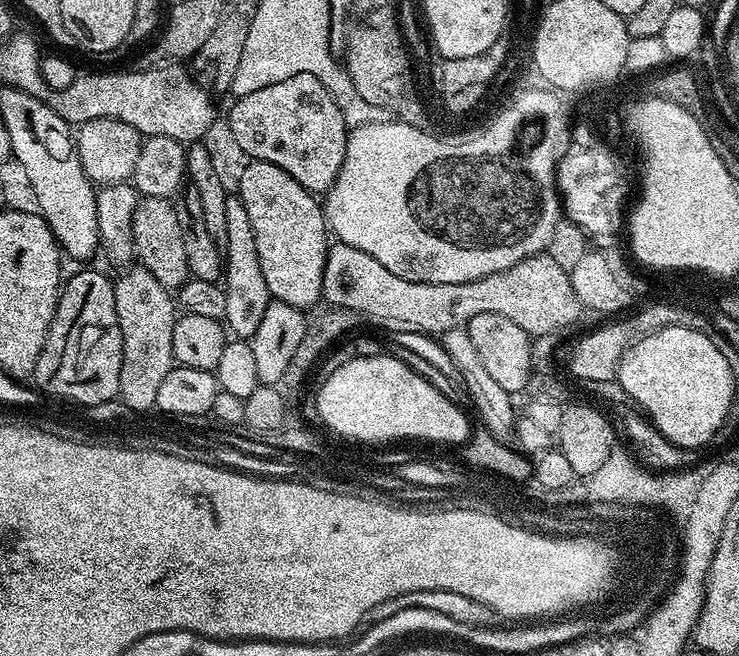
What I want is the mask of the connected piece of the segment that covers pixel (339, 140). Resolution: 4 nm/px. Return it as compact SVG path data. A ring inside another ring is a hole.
M294 74L284 82L272 83L251 94L237 97L226 119L241 150L254 160L271 162L290 174L303 188L313 194L324 194L332 188L348 145L348 125L326 86L314 74Z

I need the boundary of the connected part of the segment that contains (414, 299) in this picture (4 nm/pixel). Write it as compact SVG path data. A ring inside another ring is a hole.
M336 242L328 249L326 266L322 274L323 299L329 300L333 309L344 309L356 312L365 321L373 320L380 328L389 328L389 333L402 331L423 332L428 336L439 337L446 330L467 325L474 314L502 314L502 318L510 318L510 322L518 322L522 330L535 338L551 332L564 332L579 318L582 313L580 300L574 294L572 277L567 267L563 268L549 254L531 256L501 272L490 274L486 278L478 278L474 282L461 284L428 284L422 282L406 282L406 278L398 278L378 262L378 258L370 258L363 250L354 250L354 246Z

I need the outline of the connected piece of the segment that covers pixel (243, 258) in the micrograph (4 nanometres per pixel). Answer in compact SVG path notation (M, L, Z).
M229 195L226 202L227 241L222 249L224 274L222 287L226 294L226 314L223 323L233 337L251 341L254 330L262 323L262 314L266 314L269 302L266 277L262 274L262 265L258 263L258 242L254 238L254 226L250 226L250 214L242 206L239 195Z

